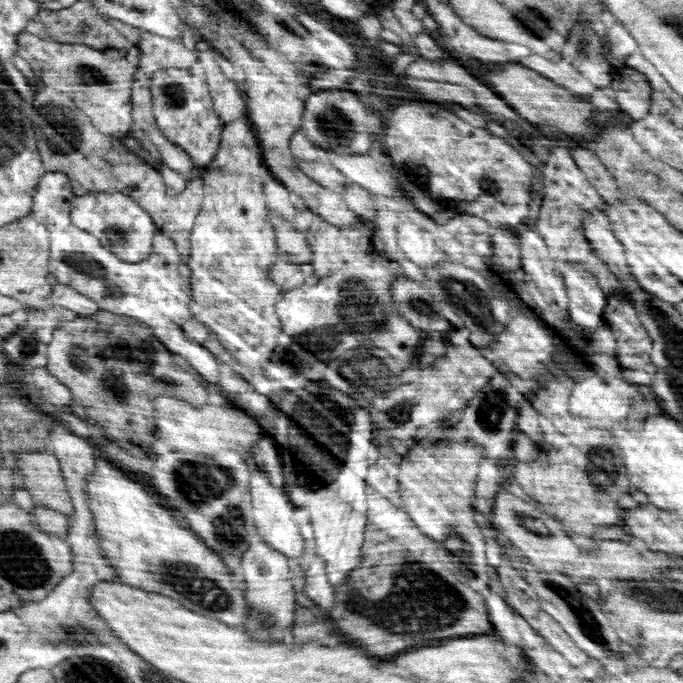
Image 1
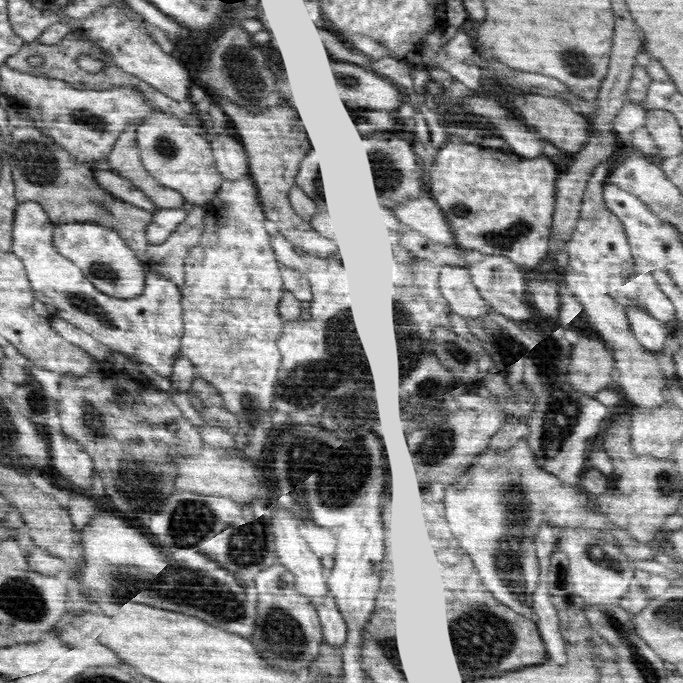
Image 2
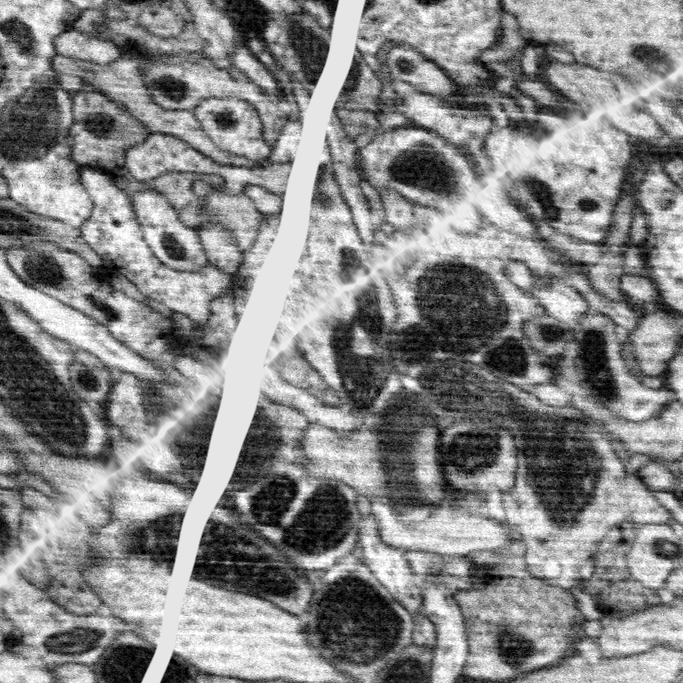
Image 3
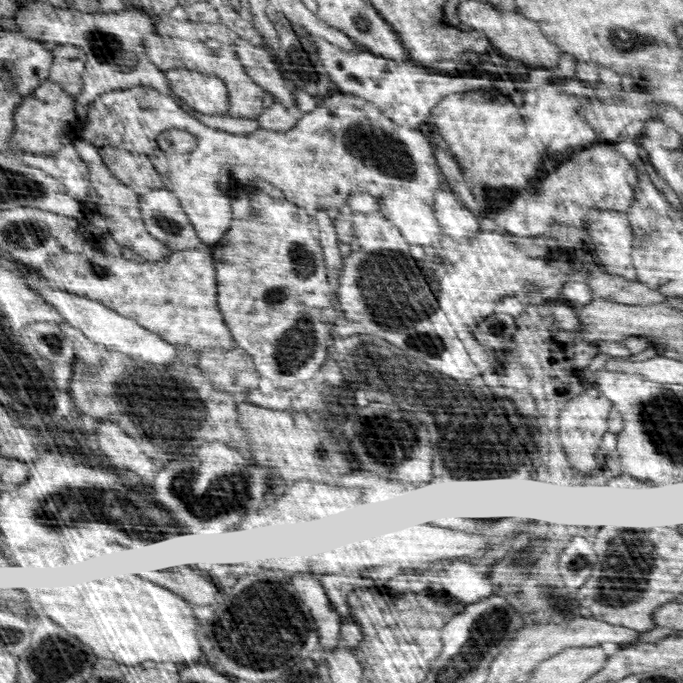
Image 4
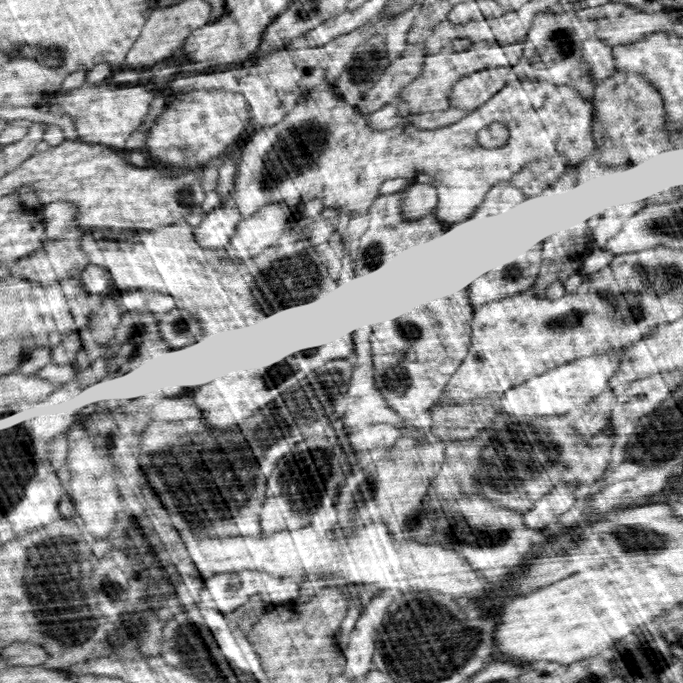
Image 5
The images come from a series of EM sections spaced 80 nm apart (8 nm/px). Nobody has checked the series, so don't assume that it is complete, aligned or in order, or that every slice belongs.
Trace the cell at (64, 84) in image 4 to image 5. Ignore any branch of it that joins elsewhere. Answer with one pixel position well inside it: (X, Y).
(600, 60)

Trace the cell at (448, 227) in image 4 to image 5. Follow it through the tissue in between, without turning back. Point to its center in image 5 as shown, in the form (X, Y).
(215, 228)

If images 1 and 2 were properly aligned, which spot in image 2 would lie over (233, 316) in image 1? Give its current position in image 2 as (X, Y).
(228, 348)

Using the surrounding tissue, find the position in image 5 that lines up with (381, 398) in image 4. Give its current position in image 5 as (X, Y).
(318, 428)

